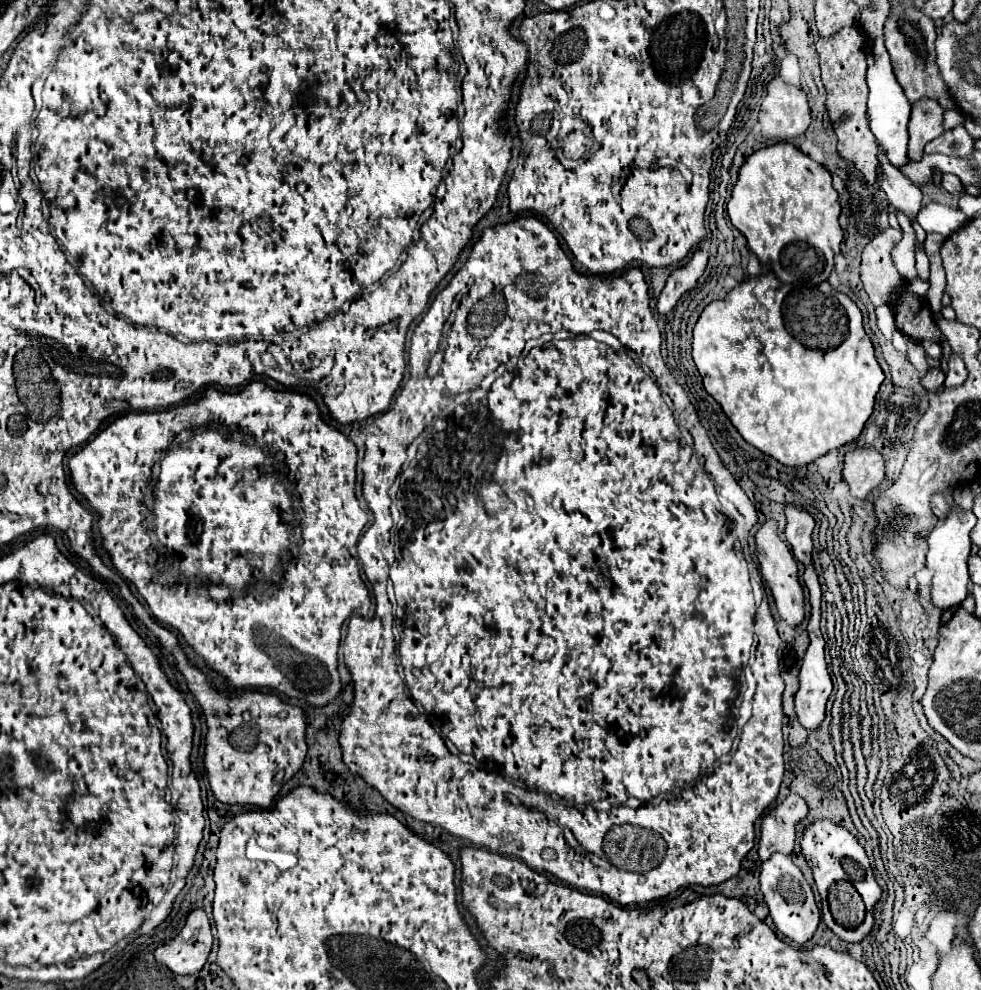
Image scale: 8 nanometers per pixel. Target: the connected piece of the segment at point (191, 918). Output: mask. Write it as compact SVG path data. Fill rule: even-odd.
M203 908L189 912L181 932L155 950L155 960L175 974L197 974L213 946L209 918Z

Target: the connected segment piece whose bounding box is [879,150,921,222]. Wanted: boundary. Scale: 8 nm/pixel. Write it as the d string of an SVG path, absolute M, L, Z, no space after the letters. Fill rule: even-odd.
M879 150L879 162L881 170L885 172L883 190L887 194L889 204L895 206L899 212L903 212L911 222L915 222L917 212L921 210L921 190L913 186L905 176L901 176L901 172L881 156L881 150Z

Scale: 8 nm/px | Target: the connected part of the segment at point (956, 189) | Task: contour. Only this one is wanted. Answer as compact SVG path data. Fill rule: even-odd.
M945 174L943 180L941 180L941 186L943 186L947 192L951 192L951 194L959 194L959 192L963 192L963 184L961 184L961 180L957 180L957 176L953 176L953 174Z

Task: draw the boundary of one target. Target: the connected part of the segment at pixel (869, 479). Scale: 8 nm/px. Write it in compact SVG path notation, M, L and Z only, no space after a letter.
M853 448L845 454L845 466L843 466L843 478L849 482L851 494L855 498L865 498L873 488L881 484L885 478L885 458L877 448Z

